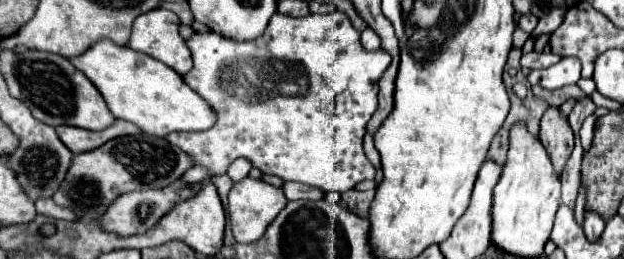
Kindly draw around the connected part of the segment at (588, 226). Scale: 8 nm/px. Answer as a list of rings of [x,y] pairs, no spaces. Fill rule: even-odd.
[[[591,212],[591,216],[585,216],[583,230],[585,230],[585,236],[589,236],[589,240],[599,240],[603,228],[605,228],[605,222],[601,220],[601,216],[597,216],[593,212]]]

